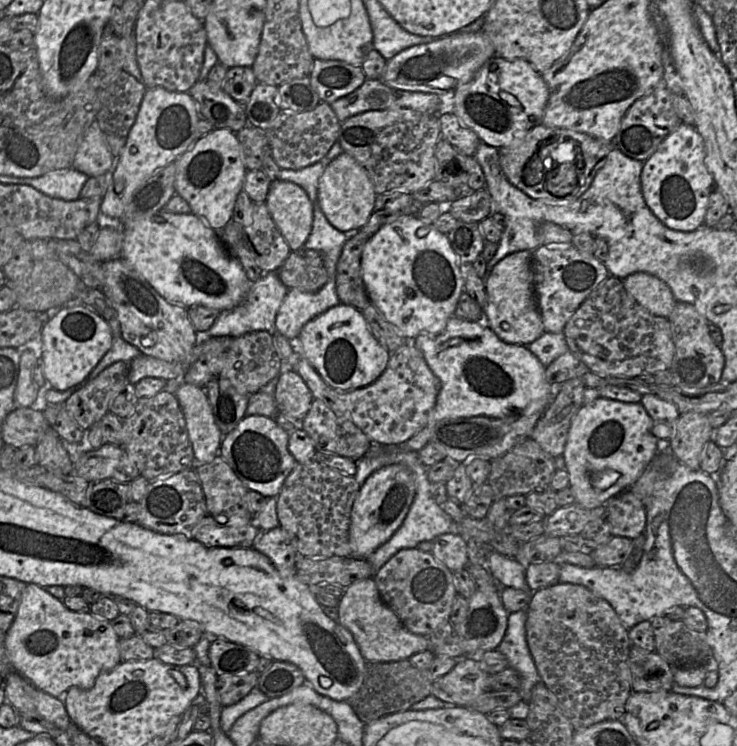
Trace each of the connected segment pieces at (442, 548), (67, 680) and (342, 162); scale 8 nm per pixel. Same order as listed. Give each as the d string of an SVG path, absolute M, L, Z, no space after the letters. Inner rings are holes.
M444 533L433 540L433 556L452 572L469 564L467 542L460 534Z
M29 583L4 646L15 672L37 689L58 697L71 687L90 689L100 674L120 664L119 640L110 621L90 612L71 611L43 587Z
M346 152L334 158L319 179L318 203L322 212L332 226L348 236L367 223L374 211L375 196L368 172Z

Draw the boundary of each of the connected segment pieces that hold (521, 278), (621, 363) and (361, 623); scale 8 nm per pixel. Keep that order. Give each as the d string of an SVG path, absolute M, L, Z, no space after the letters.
M522 250L506 255L493 267L485 280L487 308L484 323L497 337L509 344L527 346L544 333L535 298L532 252Z
M609 275L602 283L600 283L590 295L581 303L575 313L567 322L563 331L566 342L569 347L569 351L573 353L575 357L581 360L591 372L597 373L601 376L620 376L627 378L636 378L641 374L650 373L655 374L658 371L668 370L672 364L672 360L675 354L675 346L672 336L671 325L666 317L654 316L638 304L625 290L622 279L619 279L613 275Z
M373 578L356 581L345 588L337 608L338 623L351 632L366 661L392 662L409 659L415 653L430 648L428 636L410 632L383 601Z

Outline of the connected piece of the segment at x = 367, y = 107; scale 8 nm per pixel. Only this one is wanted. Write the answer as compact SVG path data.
M366 79L363 84L357 88L355 91L353 91L350 94L347 94L344 97L341 97L334 102L330 103L331 108L333 109L334 113L336 114L338 120L342 123L349 117L352 117L356 114L370 111L370 110L385 110L388 108L408 108L424 113L429 114L438 114L438 113L444 113L450 110L449 108L449 99L451 99L451 96L454 95L454 90L452 94L436 94L436 93L424 93L424 92L418 92L418 91L405 91L405 90L399 90L392 87L387 86L379 79Z

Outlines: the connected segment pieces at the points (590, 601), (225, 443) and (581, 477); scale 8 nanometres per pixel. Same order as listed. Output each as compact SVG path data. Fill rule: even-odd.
M557 583L532 593L527 608L527 642L541 681L557 697L573 729L607 720L622 720L632 692L631 642L612 606L588 588Z
M246 415L232 431L223 437L218 454L225 459L248 490L257 491L265 497L277 497L285 479L297 464L288 450L288 442L289 433L277 424L275 418Z
M599 397L589 404L584 404L571 422L562 454L569 474L569 487L575 494L576 503L593 509L629 489L660 451L661 443L654 436L652 427L653 420L640 402L622 402Z

